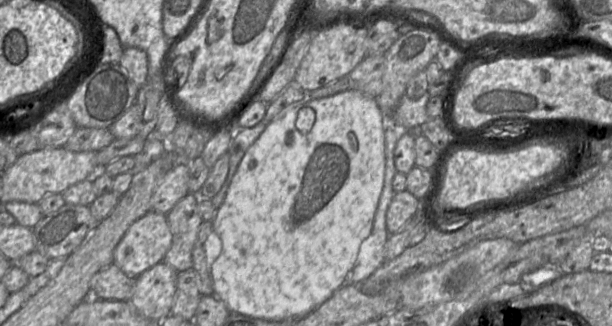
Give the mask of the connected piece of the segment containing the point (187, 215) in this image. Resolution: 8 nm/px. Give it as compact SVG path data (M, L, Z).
M189 193L167 214L172 245L163 261L178 273L193 269L192 251L203 223L198 204L199 196Z

